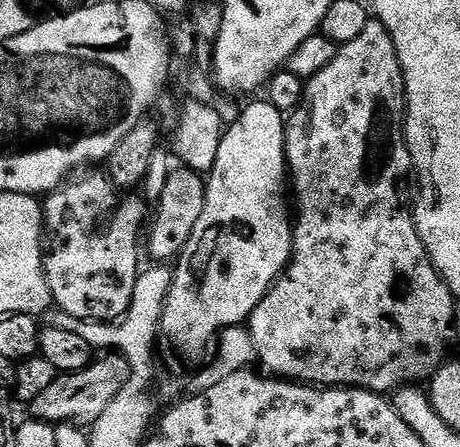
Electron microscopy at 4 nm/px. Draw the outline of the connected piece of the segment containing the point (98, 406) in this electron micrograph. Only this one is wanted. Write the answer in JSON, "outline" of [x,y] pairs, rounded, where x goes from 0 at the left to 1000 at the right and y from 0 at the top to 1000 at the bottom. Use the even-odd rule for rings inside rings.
{"outline":[[[230,796],[239,799],[222,799],[215,808],[213,801],[198,805],[196,819],[170,834],[137,834],[126,841],[113,866],[87,875],[87,884],[63,899],[63,931],[78,942],[104,942],[115,953],[137,946],[176,946],[187,955],[202,951],[209,937],[217,937],[217,928],[226,928],[226,919],[235,919],[235,902],[252,893],[252,884],[283,846],[283,817],[272,799]]]}

